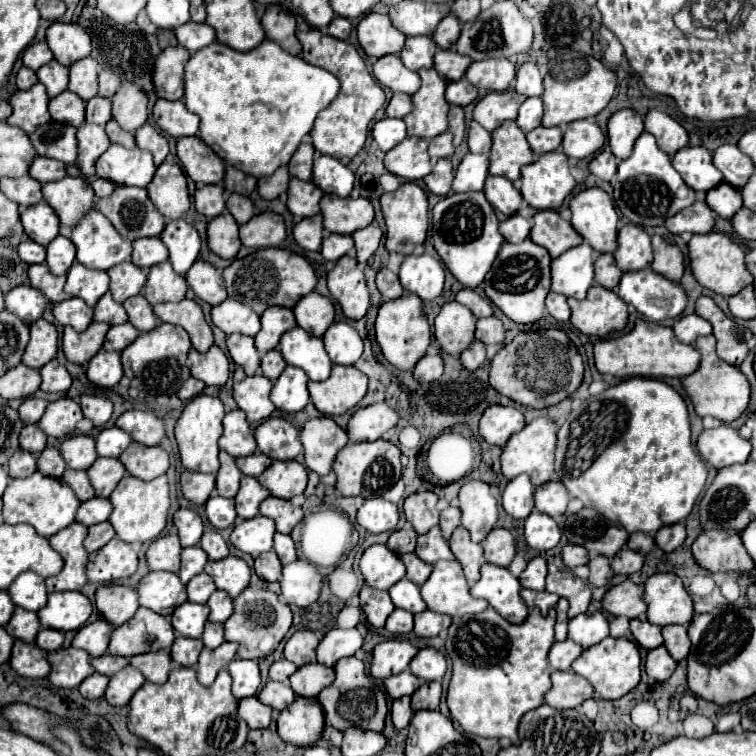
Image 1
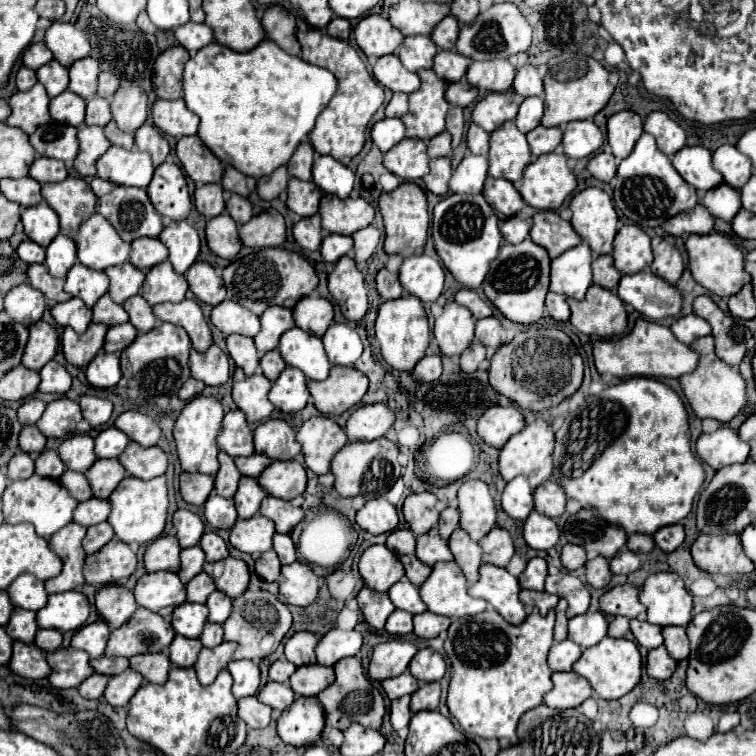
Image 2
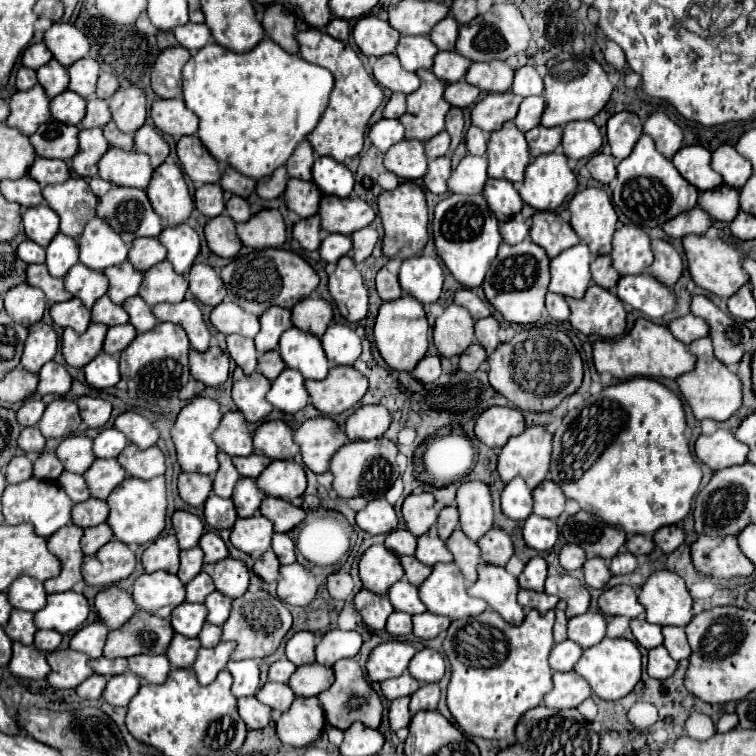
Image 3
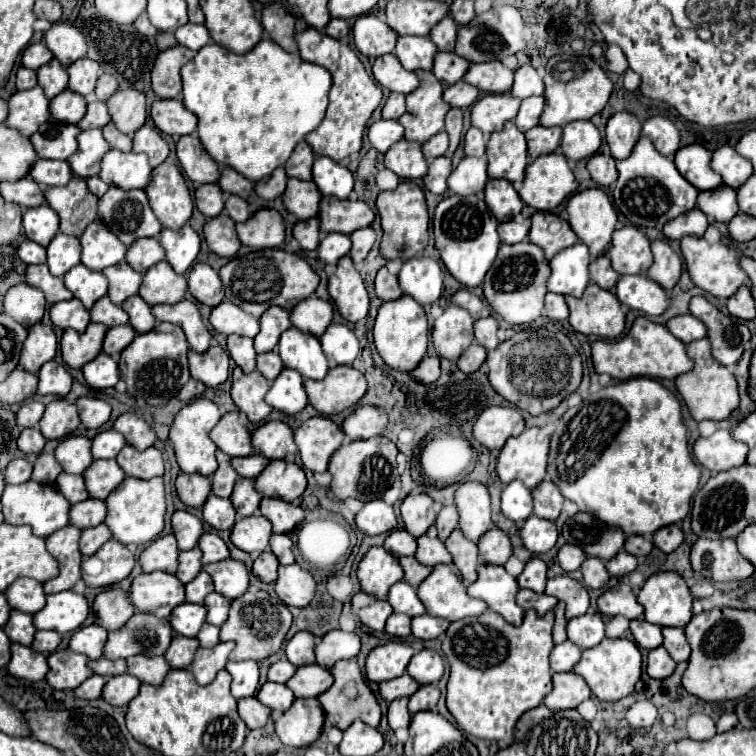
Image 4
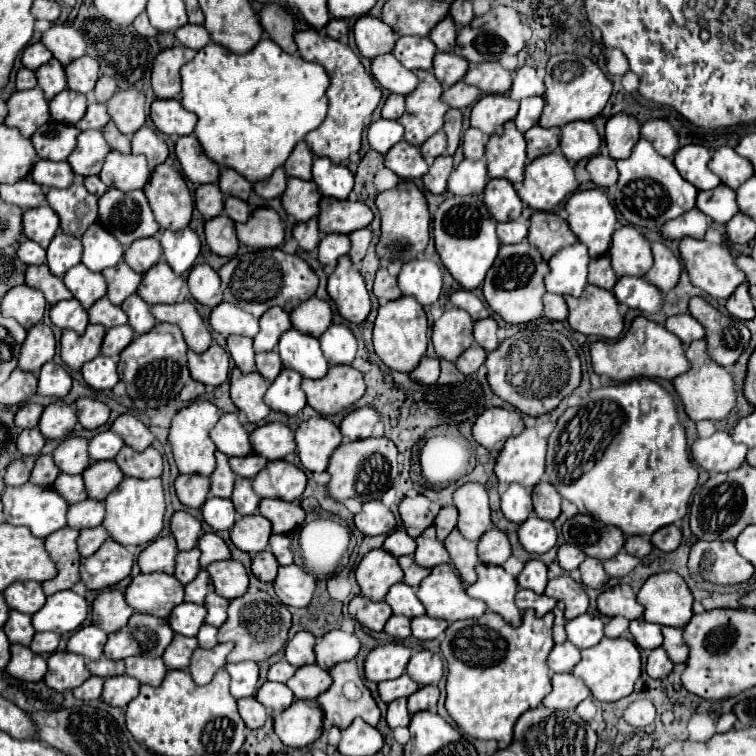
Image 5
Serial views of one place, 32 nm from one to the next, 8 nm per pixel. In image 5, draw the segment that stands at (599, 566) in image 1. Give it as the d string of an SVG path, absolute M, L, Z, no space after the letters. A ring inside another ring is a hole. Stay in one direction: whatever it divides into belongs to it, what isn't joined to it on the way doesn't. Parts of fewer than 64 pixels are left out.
M586 558L580 564L580 574L582 574L582 582L588 588L602 588L608 582L608 574L602 568L602 562L596 558Z

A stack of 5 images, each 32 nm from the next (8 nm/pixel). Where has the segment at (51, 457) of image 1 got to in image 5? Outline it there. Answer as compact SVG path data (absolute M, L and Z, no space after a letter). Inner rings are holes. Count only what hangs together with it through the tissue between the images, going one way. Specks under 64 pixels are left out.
M38 456L32 476L30 476L30 482L36 486L52 486L58 474L60 474L60 470L54 464L52 456Z

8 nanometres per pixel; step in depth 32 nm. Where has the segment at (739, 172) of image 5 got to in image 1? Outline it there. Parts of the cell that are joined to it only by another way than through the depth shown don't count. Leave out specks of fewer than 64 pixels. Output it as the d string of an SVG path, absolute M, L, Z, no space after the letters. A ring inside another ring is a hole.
M724 144L714 152L714 166L722 172L724 182L734 188L742 188L754 172L752 160L732 144Z

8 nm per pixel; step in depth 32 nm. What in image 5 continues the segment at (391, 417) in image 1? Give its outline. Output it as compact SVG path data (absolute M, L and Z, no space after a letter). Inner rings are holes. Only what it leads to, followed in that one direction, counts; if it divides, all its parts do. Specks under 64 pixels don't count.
M360 408L360 410L348 412L342 418L340 430L342 430L344 438L348 438L348 440L364 440L364 438L372 436L372 428L378 420L380 420L380 416L376 410Z

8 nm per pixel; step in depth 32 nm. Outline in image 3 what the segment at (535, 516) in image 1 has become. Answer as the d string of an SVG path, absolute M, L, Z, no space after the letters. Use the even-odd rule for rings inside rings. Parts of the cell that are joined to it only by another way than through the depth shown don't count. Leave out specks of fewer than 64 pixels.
M528 516L528 520L524 522L522 528L522 538L526 542L528 548L536 550L536 552L546 552L550 550L556 540L558 540L558 528L554 520L542 518L542 516Z

